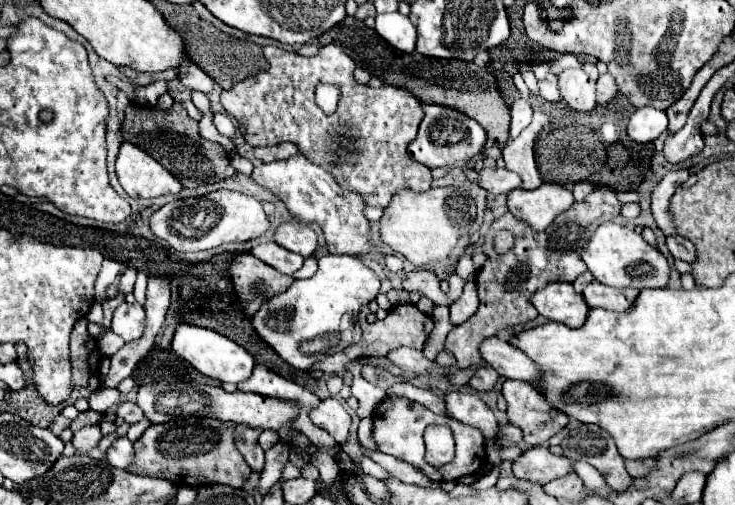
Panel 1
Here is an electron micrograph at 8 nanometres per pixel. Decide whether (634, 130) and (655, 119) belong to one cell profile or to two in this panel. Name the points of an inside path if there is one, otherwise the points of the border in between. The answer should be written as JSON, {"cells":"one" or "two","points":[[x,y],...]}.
{"cells":"one","points":[[644,126]]}

